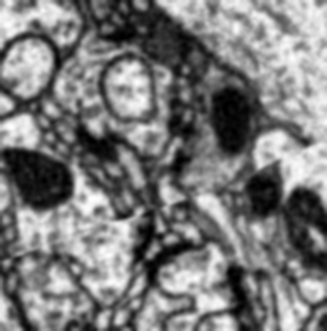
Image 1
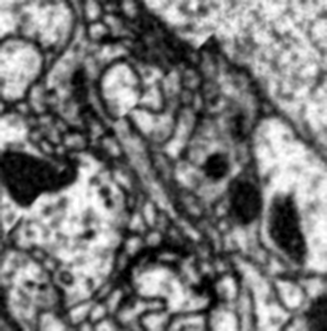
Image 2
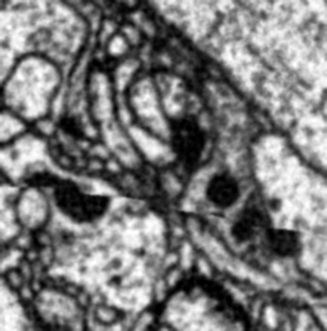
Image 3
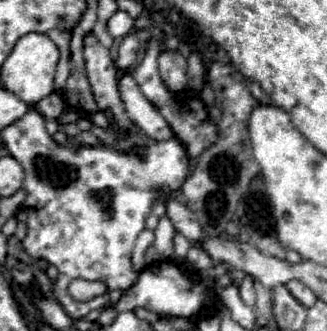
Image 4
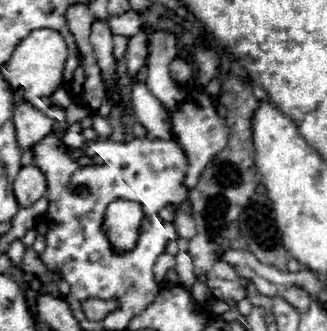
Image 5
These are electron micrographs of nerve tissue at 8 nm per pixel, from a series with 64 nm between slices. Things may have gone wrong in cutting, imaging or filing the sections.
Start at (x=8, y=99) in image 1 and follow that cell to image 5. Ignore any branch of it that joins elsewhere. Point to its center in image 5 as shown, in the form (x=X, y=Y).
(x=32, y=125)

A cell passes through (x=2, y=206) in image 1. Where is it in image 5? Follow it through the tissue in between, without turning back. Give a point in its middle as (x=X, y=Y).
(x=30, y=186)

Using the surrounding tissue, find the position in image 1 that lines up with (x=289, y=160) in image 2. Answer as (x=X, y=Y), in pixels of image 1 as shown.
(x=308, y=158)

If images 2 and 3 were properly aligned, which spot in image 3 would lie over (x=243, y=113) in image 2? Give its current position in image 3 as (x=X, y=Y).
(x=248, y=137)

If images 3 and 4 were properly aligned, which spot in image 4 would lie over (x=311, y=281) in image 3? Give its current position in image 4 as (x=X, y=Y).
(x=285, y=257)

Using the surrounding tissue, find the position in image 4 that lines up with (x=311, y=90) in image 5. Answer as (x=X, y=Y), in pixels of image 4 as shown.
(x=303, y=79)

